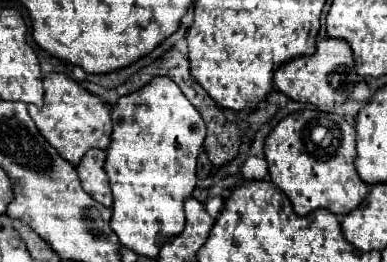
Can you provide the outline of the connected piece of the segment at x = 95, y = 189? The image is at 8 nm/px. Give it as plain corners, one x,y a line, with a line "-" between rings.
87,150
85,158
77,164
77,174
83,184
83,190
91,194
91,198
95,198
99,204
109,208
113,204
113,198
109,178
103,170
105,158
107,158
105,150

